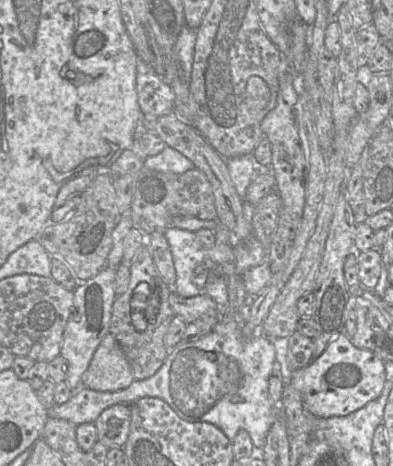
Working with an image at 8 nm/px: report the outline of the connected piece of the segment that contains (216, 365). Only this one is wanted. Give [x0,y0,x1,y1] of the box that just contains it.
[48,308,284,449]

